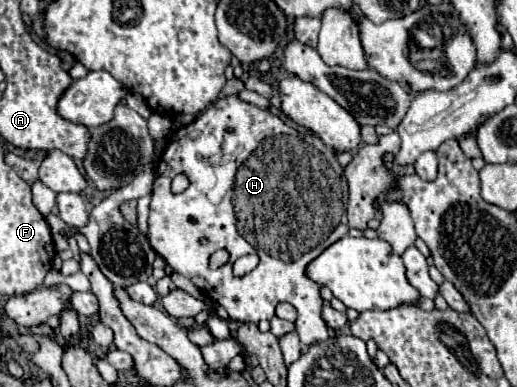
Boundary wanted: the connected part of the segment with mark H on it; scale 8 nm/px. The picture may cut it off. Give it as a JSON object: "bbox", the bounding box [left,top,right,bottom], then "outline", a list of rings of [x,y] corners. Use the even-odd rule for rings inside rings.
{"bbox":[148,95,348,349],"outline":[[[230,95],[208,105],[190,125],[180,127],[170,135],[170,143],[156,167],[156,181],[150,201],[148,241],[152,249],[162,255],[176,273],[188,277],[202,293],[222,305],[234,321],[258,323],[270,320],[274,317],[278,303],[286,301],[294,305],[298,309],[296,333],[300,335],[302,349],[308,349],[320,341],[328,341],[330,335],[320,315],[320,285],[306,275],[306,267],[326,247],[348,233],[346,201],[348,185],[344,179],[344,169],[318,137],[310,133],[302,135],[284,125],[270,111],[244,103],[236,95]],[[228,127],[232,127],[234,133],[228,133]],[[186,169],[190,177],[188,189],[172,195],[170,181],[180,173],[186,175]],[[214,249],[226,249],[230,253],[230,261],[216,271],[208,267],[208,259]],[[248,253],[256,253],[260,257],[260,263],[252,273],[236,279],[232,275],[232,263]]]}

